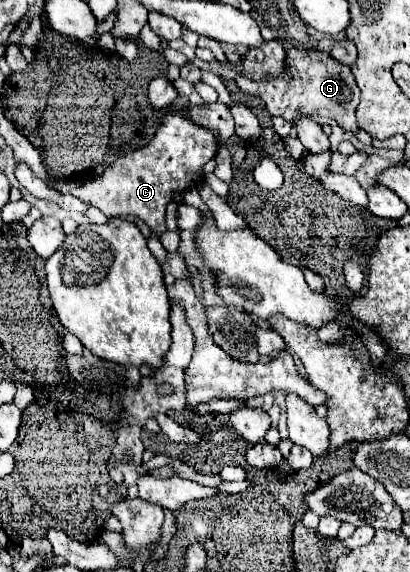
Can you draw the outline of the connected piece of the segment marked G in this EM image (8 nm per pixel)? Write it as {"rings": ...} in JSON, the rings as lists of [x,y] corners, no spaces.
{"rings":[[[292,49],[292,51],[288,51],[288,73],[286,75],[268,77],[260,83],[254,83],[246,77],[238,77],[236,85],[242,91],[260,97],[272,115],[282,117],[286,121],[294,121],[300,111],[306,115],[330,117],[346,131],[358,129],[356,107],[360,103],[360,89],[350,73],[350,67],[334,61],[328,53]]]}

